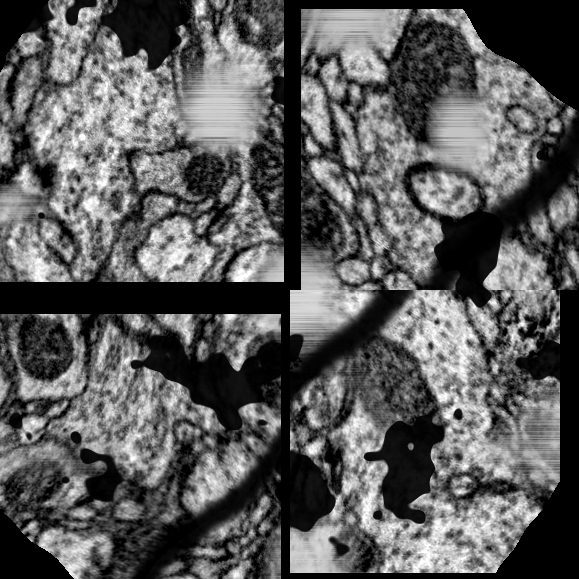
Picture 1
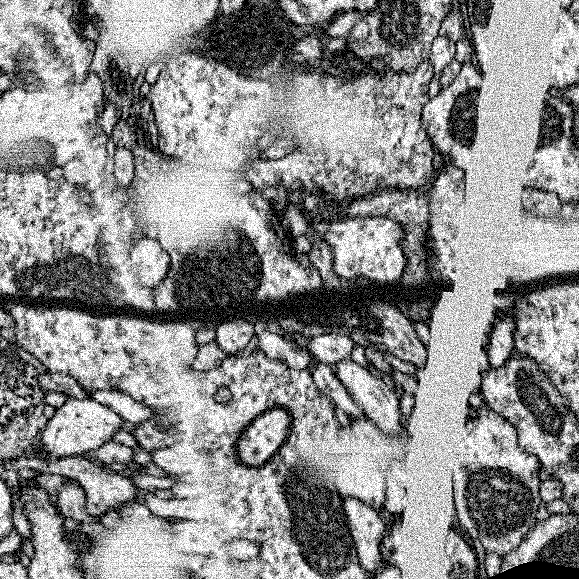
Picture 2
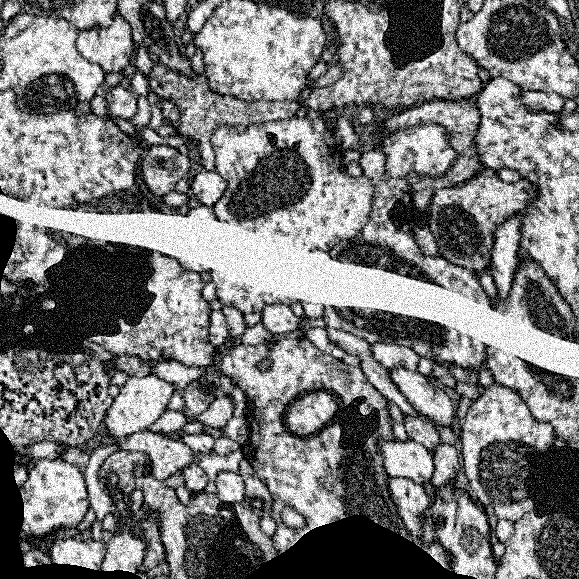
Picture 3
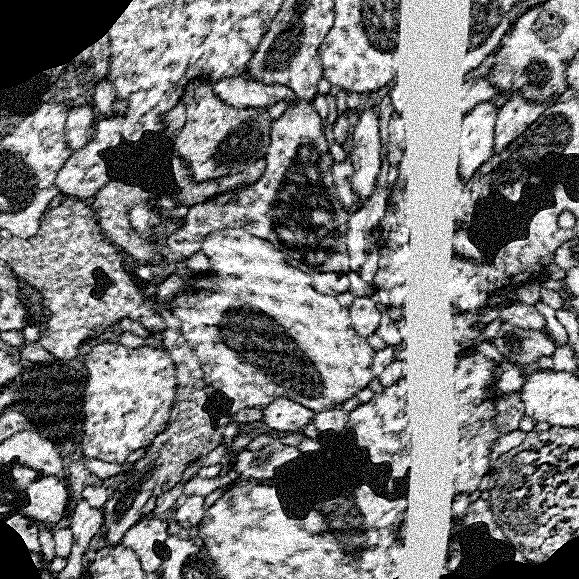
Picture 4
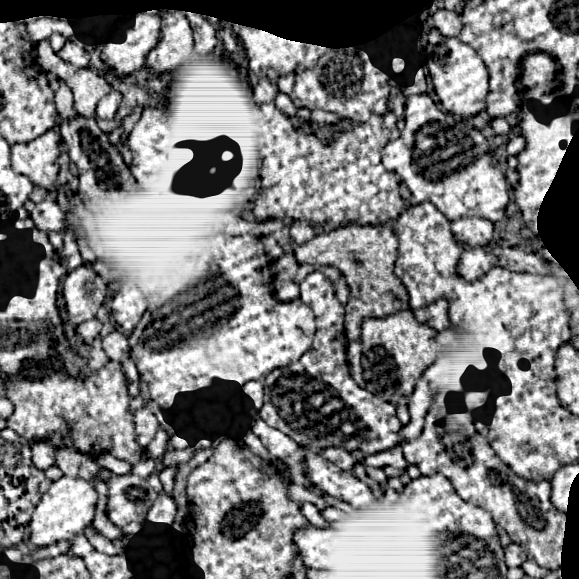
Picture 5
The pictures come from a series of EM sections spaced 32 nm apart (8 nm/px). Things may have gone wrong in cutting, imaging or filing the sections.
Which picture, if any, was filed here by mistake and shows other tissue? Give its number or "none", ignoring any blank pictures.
none

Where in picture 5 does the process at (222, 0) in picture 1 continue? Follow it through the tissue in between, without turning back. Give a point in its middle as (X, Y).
(516, 556)

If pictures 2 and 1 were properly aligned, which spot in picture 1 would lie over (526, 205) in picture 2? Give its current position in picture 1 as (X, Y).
(70, 243)

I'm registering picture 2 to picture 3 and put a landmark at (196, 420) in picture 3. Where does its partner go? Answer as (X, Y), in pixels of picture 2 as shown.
(147, 458)

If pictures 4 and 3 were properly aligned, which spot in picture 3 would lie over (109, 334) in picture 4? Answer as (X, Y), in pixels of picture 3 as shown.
(330, 55)

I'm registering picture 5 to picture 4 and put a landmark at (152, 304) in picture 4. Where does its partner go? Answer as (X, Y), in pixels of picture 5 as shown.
(265, 224)

